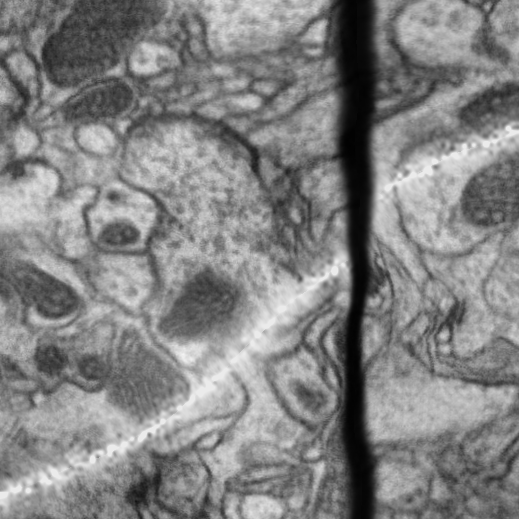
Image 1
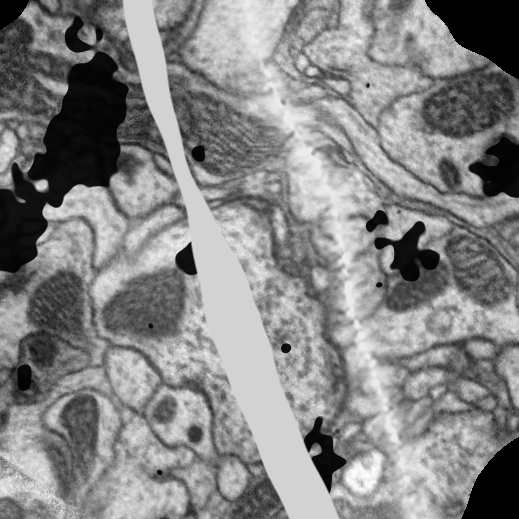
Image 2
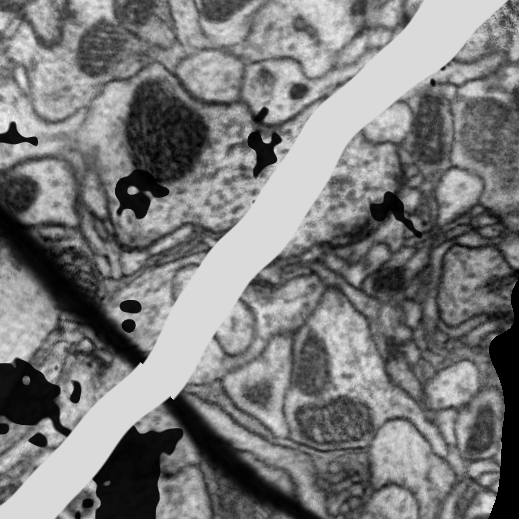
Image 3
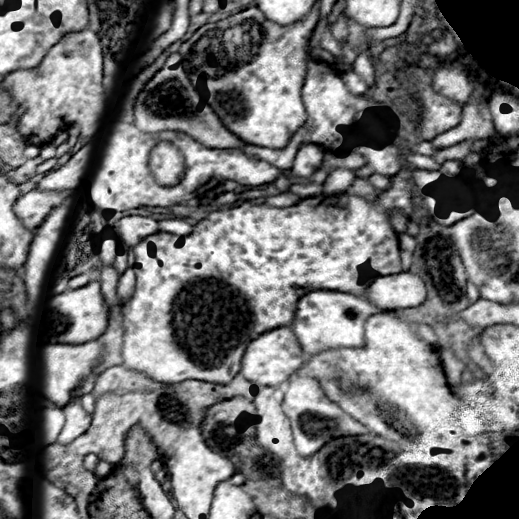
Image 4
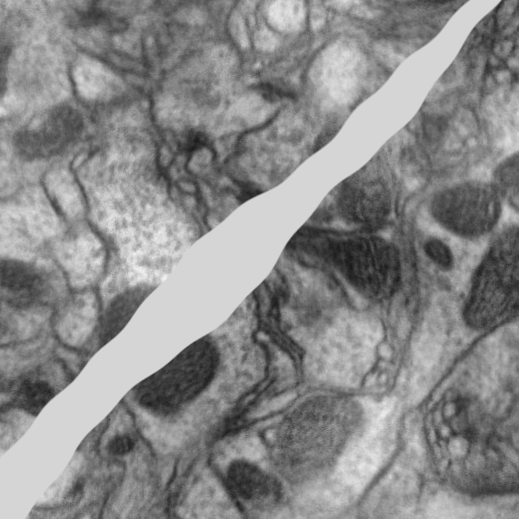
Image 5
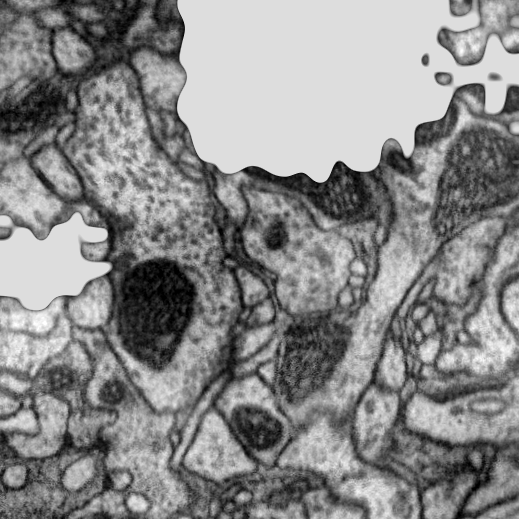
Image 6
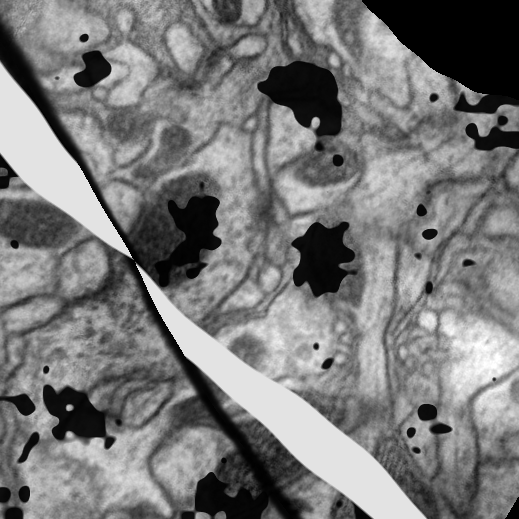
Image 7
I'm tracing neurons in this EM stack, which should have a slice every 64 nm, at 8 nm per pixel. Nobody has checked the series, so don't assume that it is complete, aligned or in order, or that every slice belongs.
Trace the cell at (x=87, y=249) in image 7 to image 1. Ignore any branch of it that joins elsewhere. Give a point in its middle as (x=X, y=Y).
(x=121, y=220)

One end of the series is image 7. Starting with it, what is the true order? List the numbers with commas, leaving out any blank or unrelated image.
7, 6, 5, 4, 3, 2, 1

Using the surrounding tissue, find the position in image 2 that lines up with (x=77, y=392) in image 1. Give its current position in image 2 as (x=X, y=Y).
(x=13, y=351)

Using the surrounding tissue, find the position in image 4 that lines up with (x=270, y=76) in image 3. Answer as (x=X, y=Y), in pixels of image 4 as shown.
(x=334, y=340)

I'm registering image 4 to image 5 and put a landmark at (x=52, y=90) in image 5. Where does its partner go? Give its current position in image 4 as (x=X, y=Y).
(x=471, y=239)

